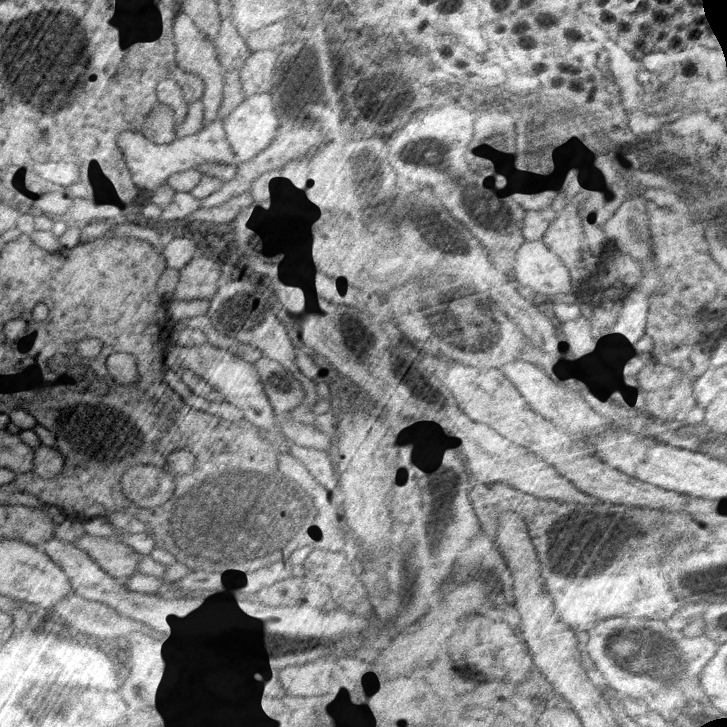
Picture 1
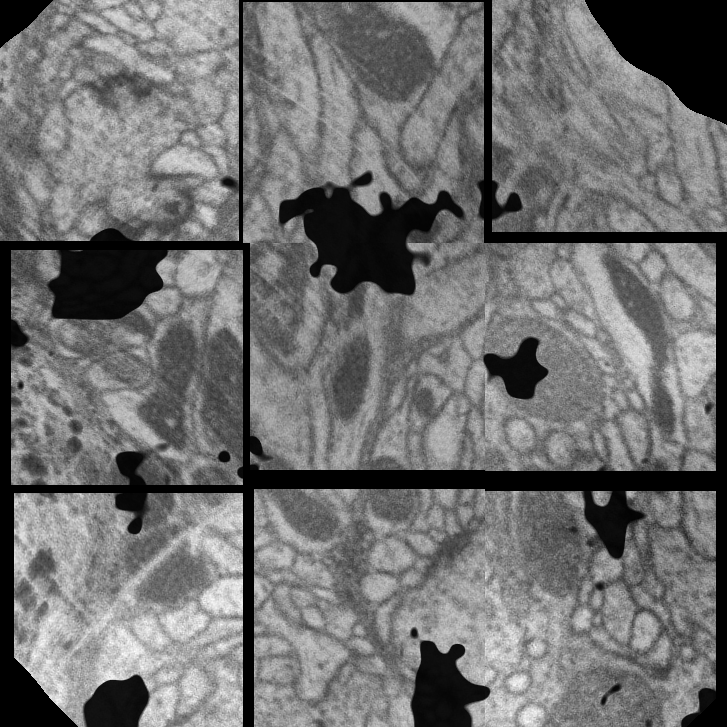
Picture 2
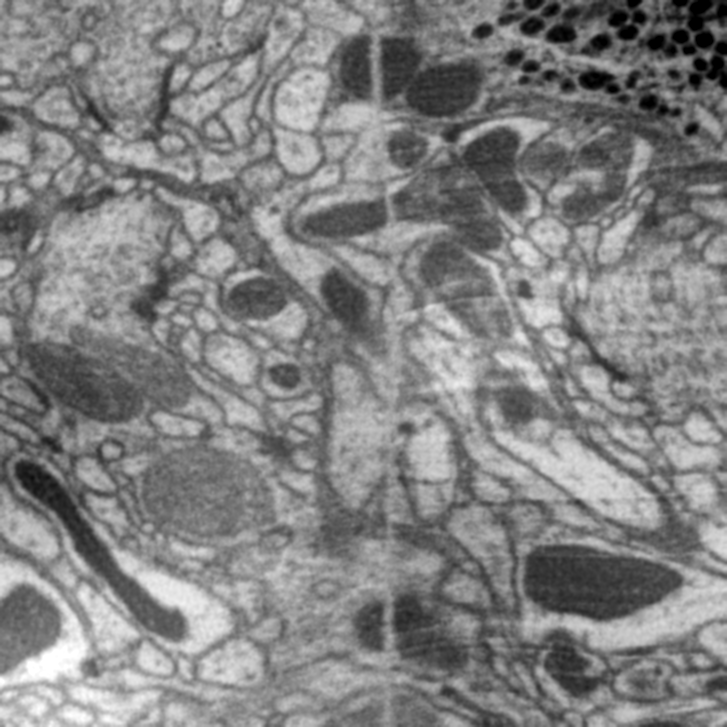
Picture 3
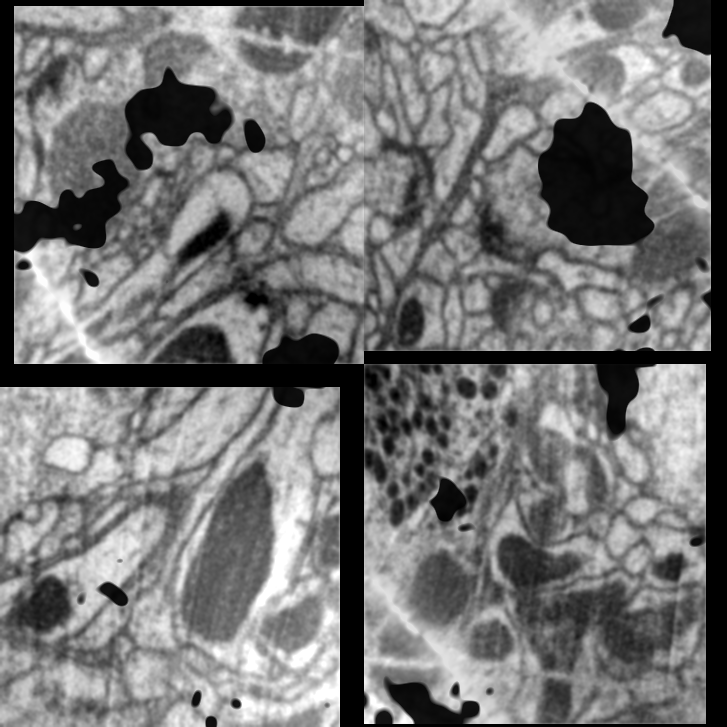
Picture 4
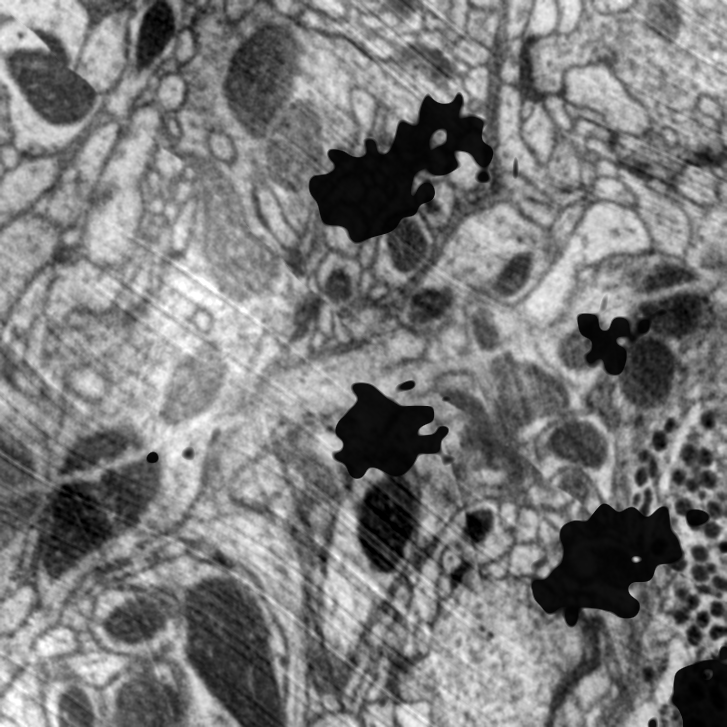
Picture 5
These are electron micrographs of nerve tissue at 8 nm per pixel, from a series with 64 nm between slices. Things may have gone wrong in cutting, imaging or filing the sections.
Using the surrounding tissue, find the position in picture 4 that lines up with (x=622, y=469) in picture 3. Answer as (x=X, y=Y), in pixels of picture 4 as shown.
(x=111, y=528)

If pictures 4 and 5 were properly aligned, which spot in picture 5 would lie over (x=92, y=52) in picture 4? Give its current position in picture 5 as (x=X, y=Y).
(x=273, y=348)

